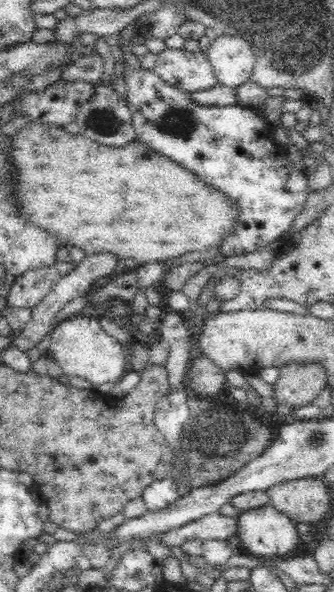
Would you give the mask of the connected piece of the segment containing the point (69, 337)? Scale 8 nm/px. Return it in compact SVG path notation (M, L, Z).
M85 312L70 316L55 323L50 336L51 344L46 354L55 360L62 372L69 377L79 376L96 385L105 382L117 383L130 372L129 354L124 349L125 346L103 331L103 325L99 324L97 316L89 316Z

